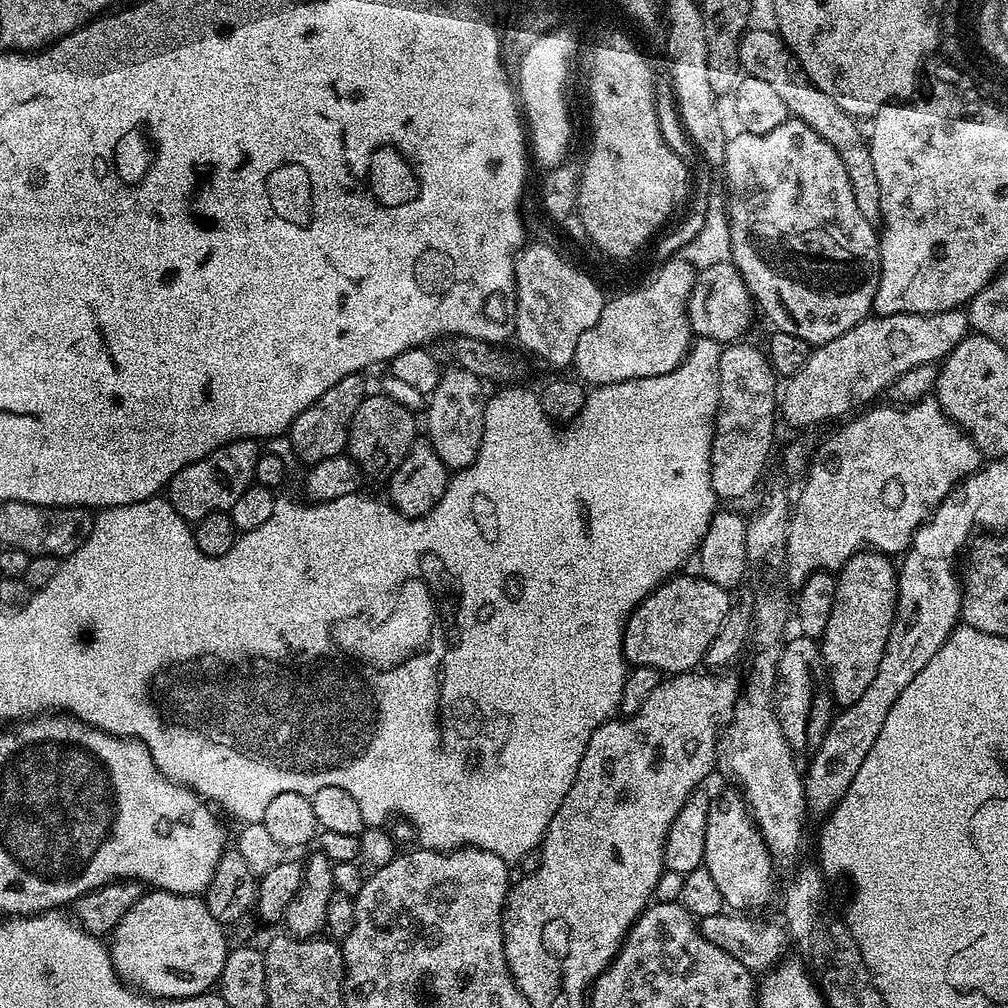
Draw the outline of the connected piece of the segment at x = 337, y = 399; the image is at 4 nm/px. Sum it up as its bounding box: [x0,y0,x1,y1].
[290,374,366,466]

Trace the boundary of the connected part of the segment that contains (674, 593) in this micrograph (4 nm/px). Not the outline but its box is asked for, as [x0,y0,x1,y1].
[624,574,730,674]

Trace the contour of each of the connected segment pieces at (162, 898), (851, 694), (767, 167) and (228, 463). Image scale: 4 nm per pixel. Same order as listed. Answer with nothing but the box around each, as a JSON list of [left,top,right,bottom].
[[110,890,230,1000],[819,550,898,706],[722,118,880,346],[166,440,261,522]]

